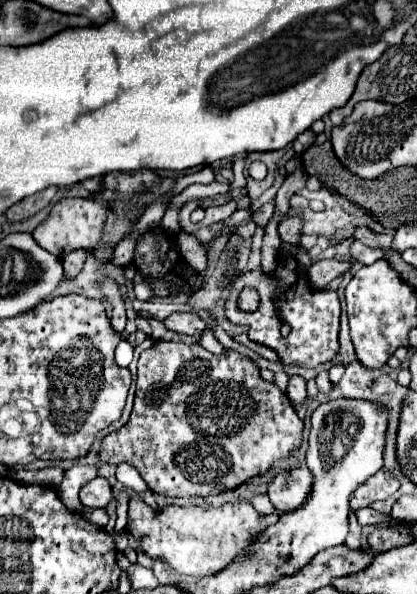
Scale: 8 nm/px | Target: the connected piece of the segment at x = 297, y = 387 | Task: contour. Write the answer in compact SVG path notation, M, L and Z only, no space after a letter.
M291 376L287 386L287 398L291 404L303 404L307 400L307 382L301 376Z

